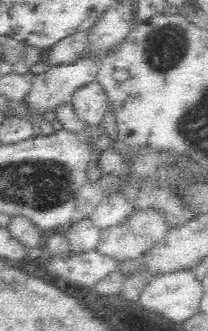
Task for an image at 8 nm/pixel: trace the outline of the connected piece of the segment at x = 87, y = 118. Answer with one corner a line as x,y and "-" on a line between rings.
98,81
89,82
78,88
71,102
77,117
85,124
98,124
109,106
107,92

